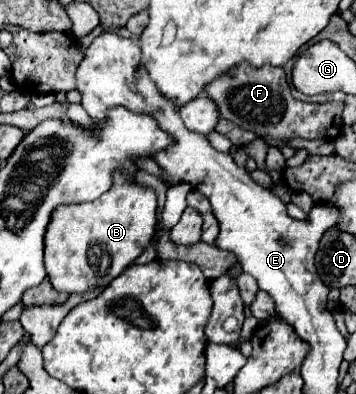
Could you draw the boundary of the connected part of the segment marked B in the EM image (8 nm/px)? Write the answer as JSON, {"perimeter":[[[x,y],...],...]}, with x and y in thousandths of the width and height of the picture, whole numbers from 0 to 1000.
{"perimeter":[[[331,442],[326,467],[270,513],[174,518],[152,533],[124,604],[124,675],[163,741],[236,746],[298,731],[427,614],[438,594],[438,497],[388,467],[354,467]]]}

